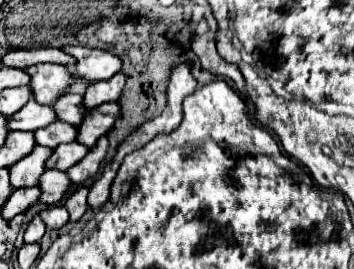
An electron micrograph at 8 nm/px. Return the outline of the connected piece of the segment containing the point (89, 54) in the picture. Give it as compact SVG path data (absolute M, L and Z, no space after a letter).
M65 46L65 52L71 52L71 56L77 58L75 74L83 78L87 84L97 80L109 80L121 70L121 58L113 52L99 50L99 48L87 48L87 46Z

